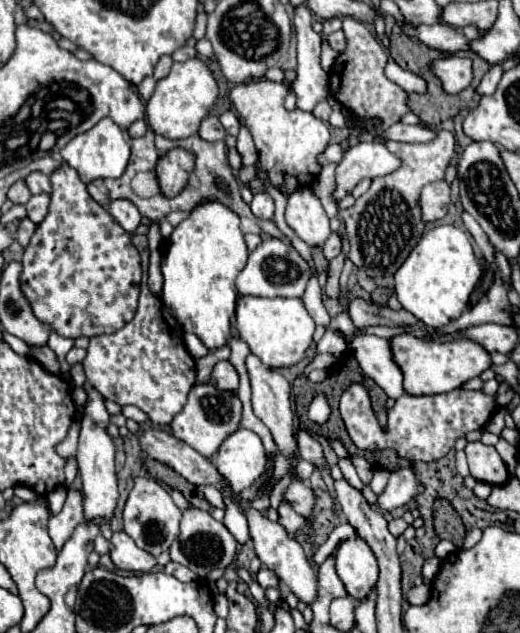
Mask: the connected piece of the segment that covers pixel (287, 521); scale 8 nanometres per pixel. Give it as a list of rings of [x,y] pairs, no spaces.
[[[286,500],[278,506],[278,514],[280,514],[278,522],[288,530],[288,534],[290,534],[290,536],[294,536],[294,534],[296,534],[296,530],[298,530],[298,528],[302,528],[302,526],[306,524],[306,518],[302,518],[300,514],[296,514],[296,512],[294,512],[294,508],[290,506],[290,502],[286,502]]]

